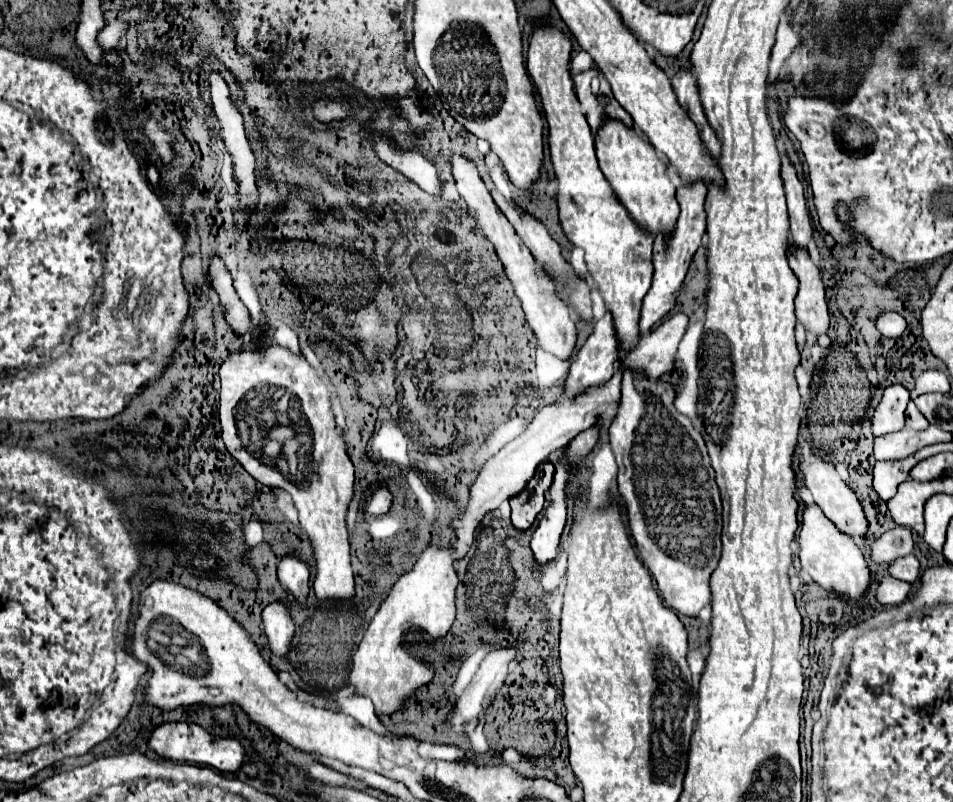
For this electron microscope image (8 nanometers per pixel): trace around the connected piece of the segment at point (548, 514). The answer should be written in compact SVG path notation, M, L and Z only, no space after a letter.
M556 464L554 482L550 486L550 504L540 514L538 526L532 534L530 548L534 552L534 560L538 566L556 558L560 534L566 524L566 488L568 488L570 468L564 464Z

